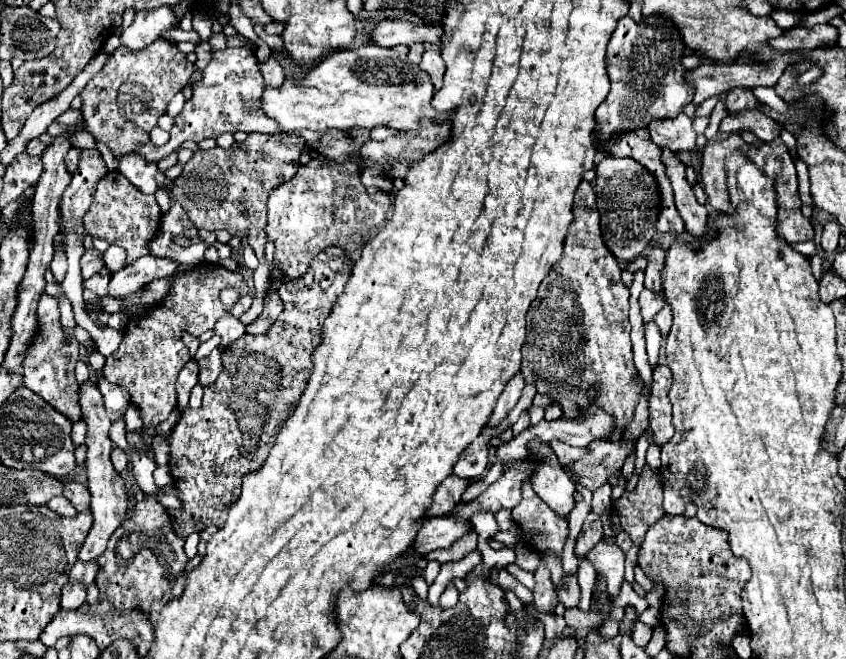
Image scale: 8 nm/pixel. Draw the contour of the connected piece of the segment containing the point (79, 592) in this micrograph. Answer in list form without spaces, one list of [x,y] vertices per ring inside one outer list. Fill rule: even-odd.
[[[67,583],[61,593],[61,609],[77,609],[85,603],[87,589],[79,583]]]

